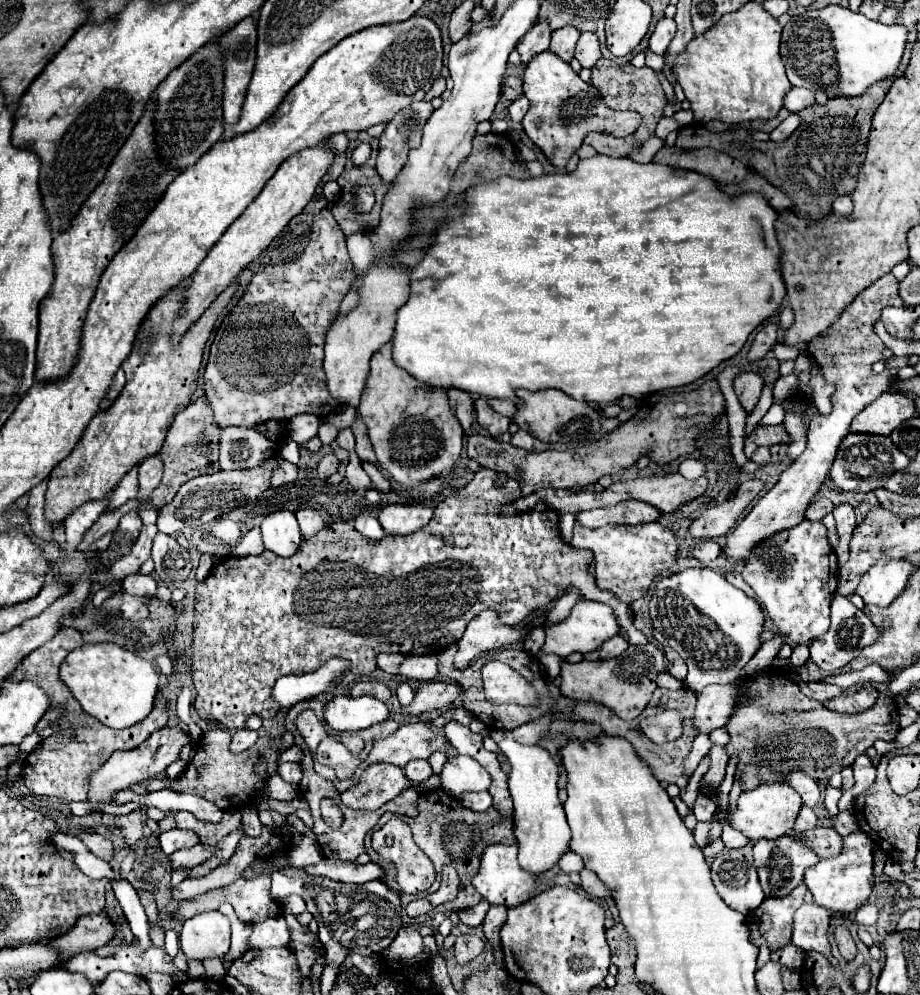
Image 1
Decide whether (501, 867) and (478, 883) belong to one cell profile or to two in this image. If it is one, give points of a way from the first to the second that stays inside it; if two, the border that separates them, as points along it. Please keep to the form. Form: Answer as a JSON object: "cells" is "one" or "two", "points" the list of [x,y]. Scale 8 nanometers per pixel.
{"cells":"one","points":[[489,877]]}

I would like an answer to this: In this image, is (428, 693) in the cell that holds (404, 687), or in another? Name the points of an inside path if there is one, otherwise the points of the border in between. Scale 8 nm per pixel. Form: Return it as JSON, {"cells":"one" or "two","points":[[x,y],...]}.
{"cells":"two","points":[[402,707],[408,706],[413,701],[413,698],[415,697],[415,688]]}

